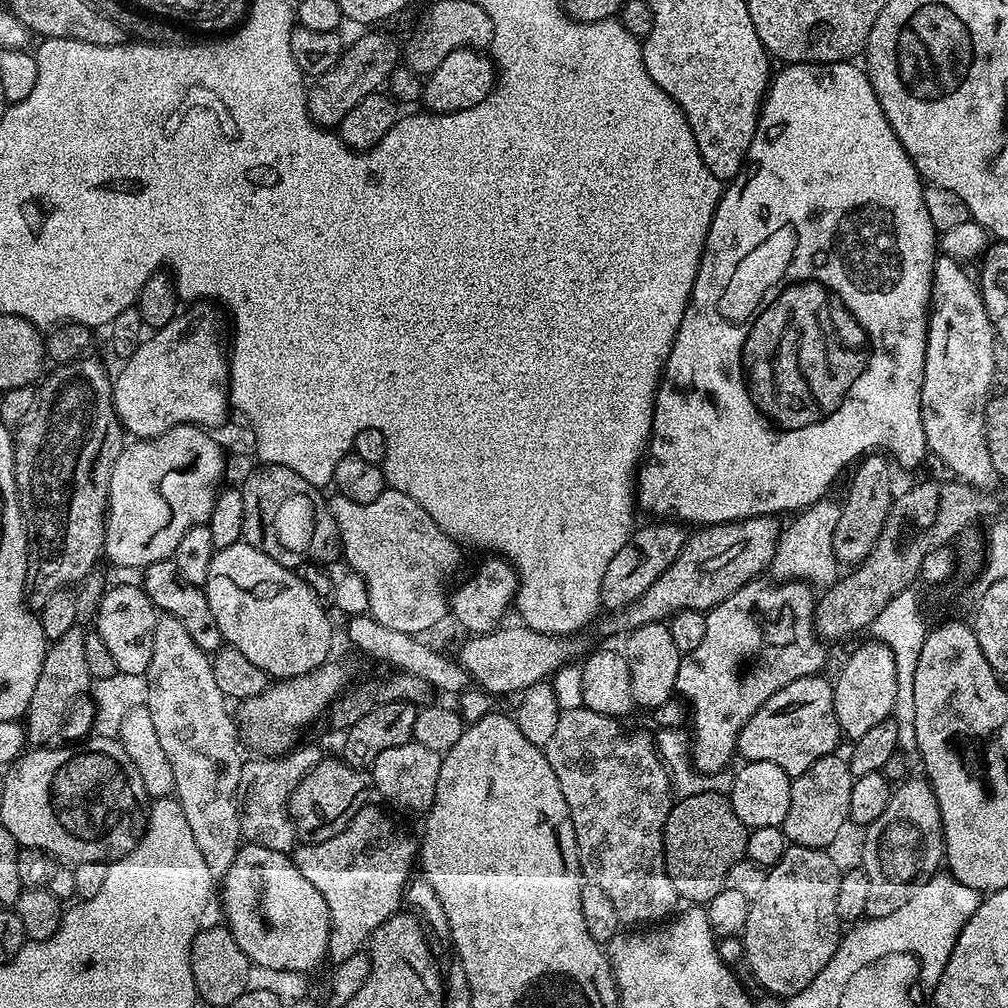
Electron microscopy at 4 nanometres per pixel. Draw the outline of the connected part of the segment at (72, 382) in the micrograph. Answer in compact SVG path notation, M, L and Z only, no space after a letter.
M88 359L71 360L68 364L53 367L53 372L50 373L51 371L49 371L43 377L43 380L45 379L44 385L42 385L43 380L39 385L36 407L27 420L20 427L16 428L14 432L12 449L14 450L16 492L20 495L20 509L24 515L24 529L28 531L28 584L30 585L30 591L27 593L26 600L36 610L43 606L44 600L50 598L50 594L54 594L60 588L79 585L91 573L88 571L95 566L96 559L101 559L104 551L104 522L108 511L110 474L114 470L114 462L118 458L118 454L126 447L126 433L122 425L120 425L120 419L116 416L112 402L113 377L110 375L110 372L108 376L107 370L98 361Z

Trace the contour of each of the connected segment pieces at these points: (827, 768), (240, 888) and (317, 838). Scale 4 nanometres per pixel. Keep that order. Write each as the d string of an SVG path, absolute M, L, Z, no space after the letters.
M840 754L818 758L818 762L810 766L810 770L795 777L790 790L790 810L786 810L782 825L788 843L827 850L830 842L834 842L839 828L849 823L853 779L847 759Z
M245 843L237 850L237 856L230 863L220 885L218 900L220 896L224 903L224 916L228 919L226 927L232 933L234 942L238 942L242 954L246 954L253 965L312 974L320 963L328 960L330 910L326 906L326 898L322 898L314 882L310 882L310 878L298 870L289 853Z
M321 759L297 784L288 799L288 814L295 824L295 835L301 841L317 844L326 838L334 838L369 803L368 790L373 787L372 777L365 769L352 768L343 759Z

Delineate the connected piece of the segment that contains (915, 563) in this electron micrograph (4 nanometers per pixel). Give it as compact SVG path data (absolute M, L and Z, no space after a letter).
M955 478L948 480L932 480L929 484L916 484L909 492L904 492L895 497L888 521L884 523L882 534L870 550L866 559L855 565L849 576L841 575L835 583L823 589L816 606L816 635L825 642L831 640L844 640L855 632L871 629L878 614L889 605L890 600L911 589L914 582L920 580L920 567L926 554L951 545L971 524L979 522L983 516L992 516L996 512L996 500L991 491L976 488L973 484L965 484Z

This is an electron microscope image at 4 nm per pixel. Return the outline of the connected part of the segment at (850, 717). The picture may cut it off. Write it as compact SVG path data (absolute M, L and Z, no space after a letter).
M875 638L869 639L869 644L860 644L848 656L848 661L840 668L836 680L832 684L834 694L834 710L838 718L838 726L845 737L849 736L849 741L855 742L866 734L866 730L871 730L873 726L878 726L878 722L889 719L892 715L892 707L895 704L895 695L898 693L898 676L895 673L894 654L886 645L881 644Z

